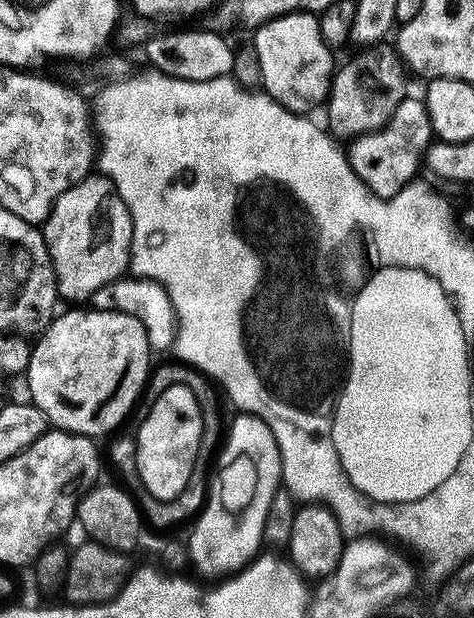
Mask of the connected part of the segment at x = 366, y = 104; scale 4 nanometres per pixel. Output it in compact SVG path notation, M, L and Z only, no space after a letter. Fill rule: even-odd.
M393 49L381 50L377 51L378 58L370 58L359 66L339 69L335 73L332 89L324 106L324 111L330 117L328 130L335 139L355 140L364 134L371 134L373 130L382 129L399 104L408 97L407 75L404 73L403 63L396 57Z

